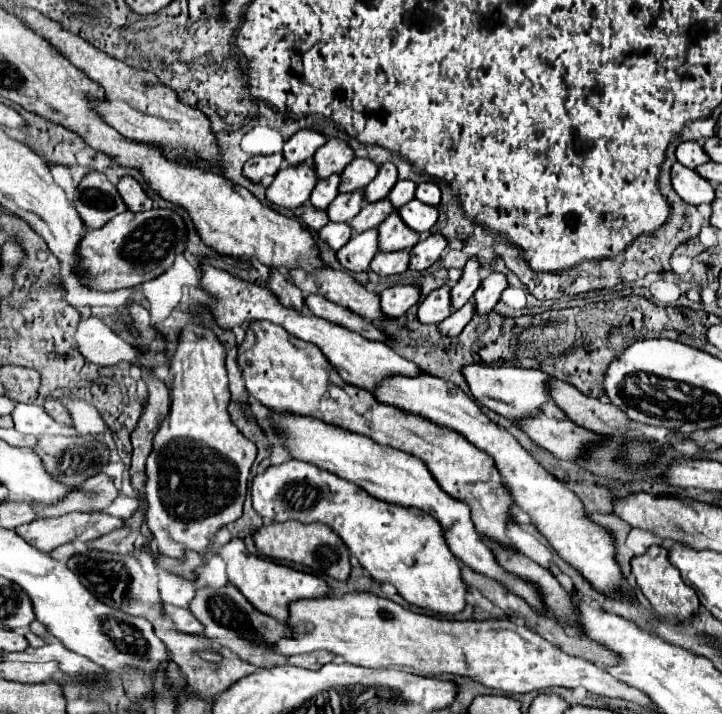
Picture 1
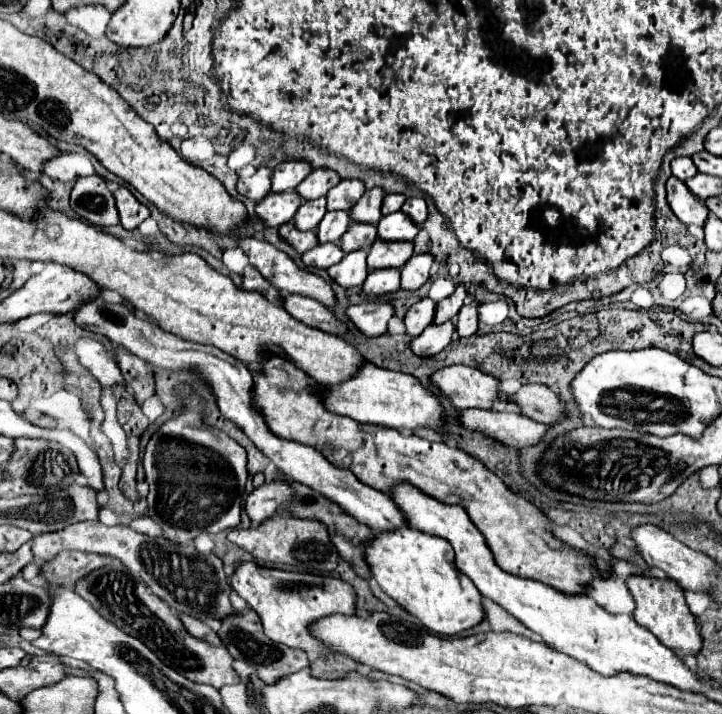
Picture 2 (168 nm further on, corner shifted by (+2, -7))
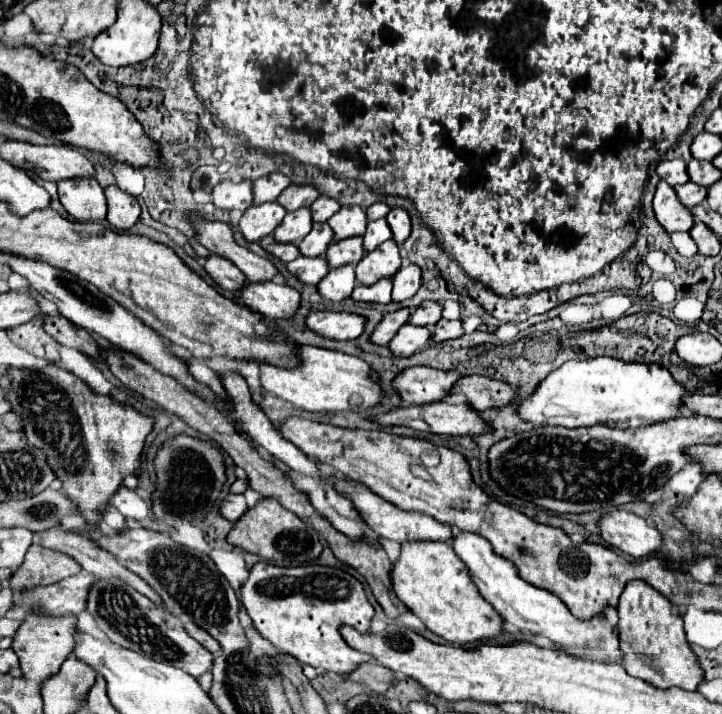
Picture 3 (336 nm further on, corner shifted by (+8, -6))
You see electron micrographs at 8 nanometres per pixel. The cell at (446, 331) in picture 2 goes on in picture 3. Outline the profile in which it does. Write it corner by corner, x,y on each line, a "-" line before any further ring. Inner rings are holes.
406,324
396,334
396,338
390,340
388,346
390,346
394,356
412,356
418,350
422,350
430,340
432,340
432,330
430,328

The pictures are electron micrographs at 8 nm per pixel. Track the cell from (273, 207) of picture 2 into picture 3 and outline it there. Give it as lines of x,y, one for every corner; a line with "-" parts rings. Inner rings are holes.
274,200
274,202
264,202
258,206
250,206
244,216
238,222
240,232
248,242
256,242
276,230
276,226
282,222
286,210

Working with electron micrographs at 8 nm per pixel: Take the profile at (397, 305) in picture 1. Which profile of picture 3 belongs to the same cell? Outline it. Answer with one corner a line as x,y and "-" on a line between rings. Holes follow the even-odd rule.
310,312
306,320
308,328
332,338
332,340
354,340
366,328
366,318
352,312

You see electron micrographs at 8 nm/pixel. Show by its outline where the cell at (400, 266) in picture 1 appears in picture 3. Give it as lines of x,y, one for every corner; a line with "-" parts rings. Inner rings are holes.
380,278
378,282
370,286
358,284
352,292
354,300
364,300
364,302
380,302
386,304
390,302
390,292
392,292
392,280
390,278

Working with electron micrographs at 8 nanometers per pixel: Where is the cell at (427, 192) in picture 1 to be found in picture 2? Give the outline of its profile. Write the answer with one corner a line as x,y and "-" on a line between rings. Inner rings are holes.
416,197
416,199
406,199
404,207
402,207
402,213
406,213
412,223
416,225
422,225
428,217
428,209
426,209
426,201
422,197

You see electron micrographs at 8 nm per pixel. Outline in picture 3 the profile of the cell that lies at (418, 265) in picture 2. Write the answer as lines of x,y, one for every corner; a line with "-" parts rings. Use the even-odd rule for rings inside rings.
408,264
402,266
396,276
394,276
394,290
392,290
392,300
394,302
402,302
406,298
412,298
416,294
416,290
422,284
422,270
418,264

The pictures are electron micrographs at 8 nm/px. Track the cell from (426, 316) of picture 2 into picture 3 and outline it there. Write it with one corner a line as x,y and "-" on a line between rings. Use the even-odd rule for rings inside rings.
400,308
392,314
386,314
370,340
378,346
386,346
398,334
398,330
408,322
408,318
410,318
410,308

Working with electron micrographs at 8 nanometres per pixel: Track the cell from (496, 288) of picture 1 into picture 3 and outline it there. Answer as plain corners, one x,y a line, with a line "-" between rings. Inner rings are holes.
442,318
442,320
434,326
432,340
434,340
434,342
444,342
444,340
460,338
462,334
464,334
462,320
446,320
446,318

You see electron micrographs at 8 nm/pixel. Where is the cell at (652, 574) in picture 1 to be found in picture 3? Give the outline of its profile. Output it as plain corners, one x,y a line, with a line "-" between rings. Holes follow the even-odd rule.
632,580
626,584
618,600
618,614
622,648
628,654
624,658
624,668
630,676
642,678
658,688
676,686
684,690
696,690
704,674
686,640
682,616
674,614
672,602
664,594
642,580

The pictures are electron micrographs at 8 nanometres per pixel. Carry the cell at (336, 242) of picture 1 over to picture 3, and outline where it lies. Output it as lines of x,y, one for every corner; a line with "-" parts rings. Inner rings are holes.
298,256
294,262
288,262
286,264
288,272
298,276
302,282
306,284
318,284
326,272
328,272
328,262
326,258
318,256
318,258
306,258
306,256

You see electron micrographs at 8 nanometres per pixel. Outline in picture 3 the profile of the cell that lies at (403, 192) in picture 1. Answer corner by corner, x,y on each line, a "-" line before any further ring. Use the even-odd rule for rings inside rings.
374,202
372,206
368,206
368,208
366,208
368,220
378,220
378,218
384,218
388,212
390,212
390,208
388,208
388,204
386,204
386,202

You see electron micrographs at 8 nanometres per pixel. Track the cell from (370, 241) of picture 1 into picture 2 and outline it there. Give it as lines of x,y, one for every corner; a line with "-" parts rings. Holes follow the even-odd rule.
358,249
352,251
348,255
344,255
344,259
336,265
332,265
328,269
328,275
332,281
338,281
338,285
342,285
344,289
352,289
352,287
360,287
368,275
368,267
366,267
366,251

